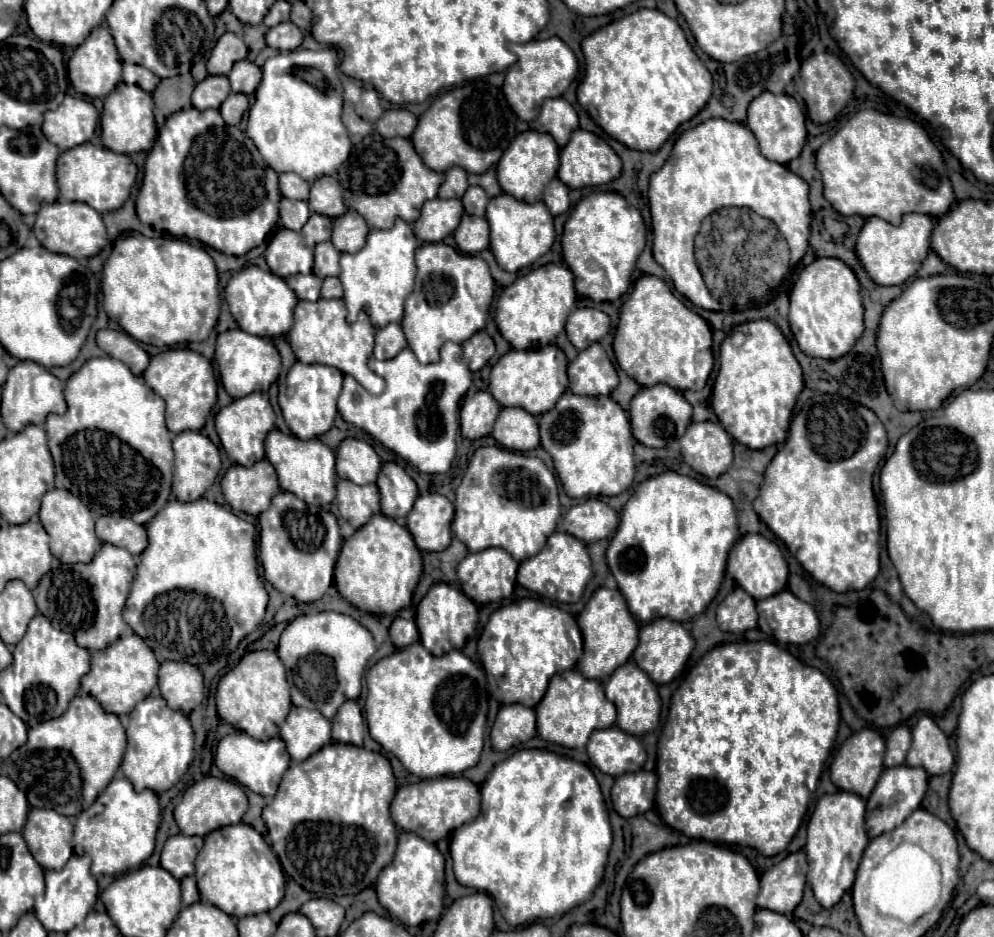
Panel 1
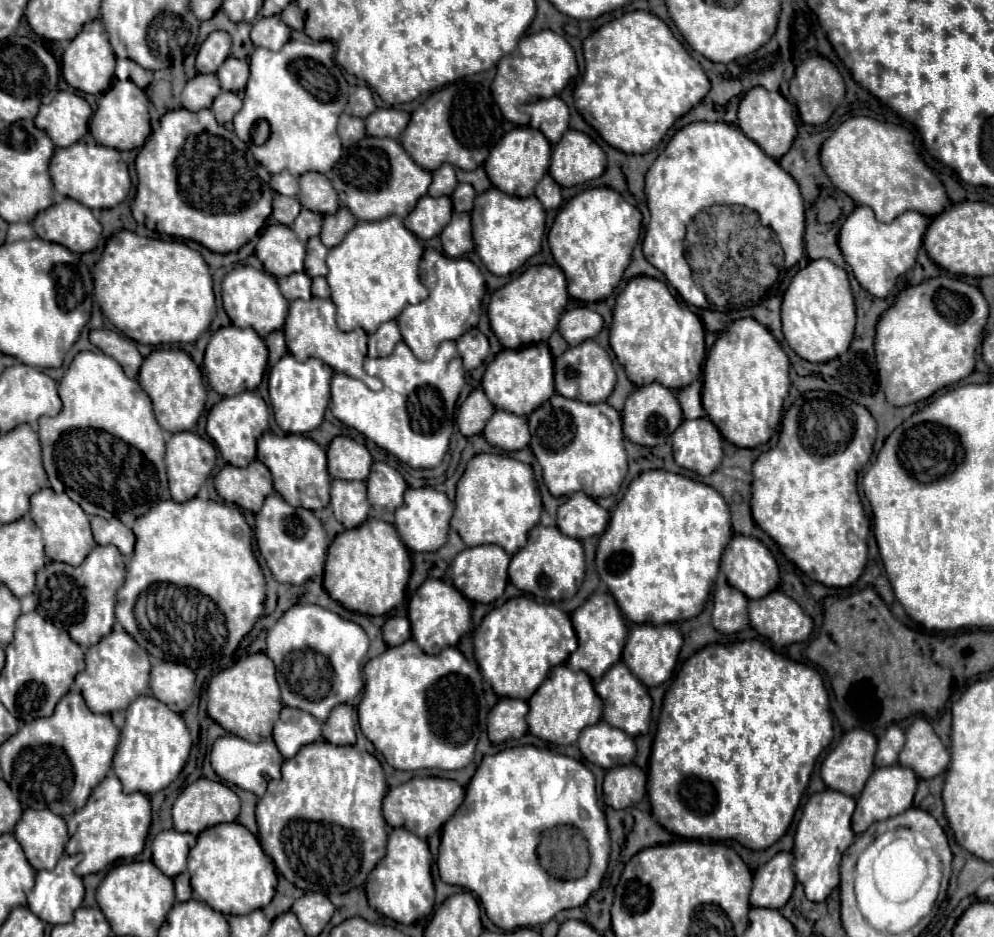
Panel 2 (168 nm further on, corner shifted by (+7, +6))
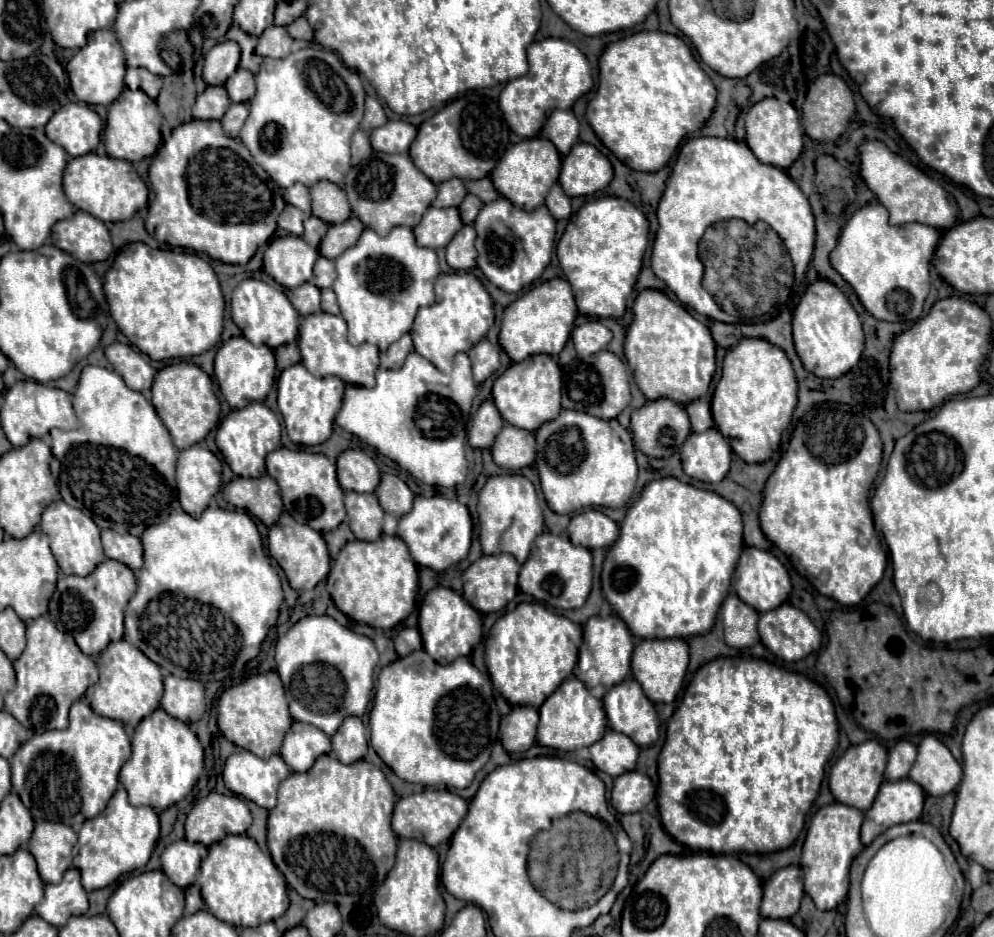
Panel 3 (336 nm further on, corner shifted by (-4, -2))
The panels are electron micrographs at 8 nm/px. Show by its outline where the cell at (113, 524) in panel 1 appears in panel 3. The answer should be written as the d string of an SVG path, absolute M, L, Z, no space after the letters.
M112 529L102 531L102 547L108 559L120 561L130 569L142 567L142 543L130 533L116 533Z

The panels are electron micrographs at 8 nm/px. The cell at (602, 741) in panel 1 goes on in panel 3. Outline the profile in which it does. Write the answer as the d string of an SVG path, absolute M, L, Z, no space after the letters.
M608 729L604 737L590 747L590 757L597 770L608 773L610 777L618 777L636 767L638 747L630 737Z

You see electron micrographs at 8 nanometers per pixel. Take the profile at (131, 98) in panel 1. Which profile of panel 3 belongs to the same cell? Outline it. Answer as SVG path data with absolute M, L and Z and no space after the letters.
M124 89L108 109L108 119L104 129L106 153L114 159L126 159L130 163L142 161L144 157L152 157L162 141L160 125L162 125L162 113L158 111L156 101L150 99L144 91Z

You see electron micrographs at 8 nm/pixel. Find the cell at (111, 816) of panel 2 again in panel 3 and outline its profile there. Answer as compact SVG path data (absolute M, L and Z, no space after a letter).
M120 787L112 795L106 809L94 819L88 819L78 833L80 849L74 863L82 875L82 885L86 887L86 891L104 889L112 885L120 875L142 869L152 855L158 833L160 833L160 825L154 809L132 807L128 803L128 795Z

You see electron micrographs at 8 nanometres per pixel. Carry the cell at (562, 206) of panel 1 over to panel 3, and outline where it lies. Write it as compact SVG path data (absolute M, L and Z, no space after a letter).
M558 183L550 189L550 193L546 197L546 207L556 219L568 219L570 217L570 213L572 213L570 197L564 193L564 189L560 189Z

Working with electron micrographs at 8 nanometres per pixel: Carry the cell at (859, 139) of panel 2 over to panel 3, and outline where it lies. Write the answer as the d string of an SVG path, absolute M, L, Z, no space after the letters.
M864 141L862 147L862 177L876 193L876 199L888 209L892 225L904 225L910 221L924 223L930 227L936 227L940 231L946 231L956 225L956 203L954 199L926 173L910 165L900 155L894 155L888 151L888 147L882 141Z

